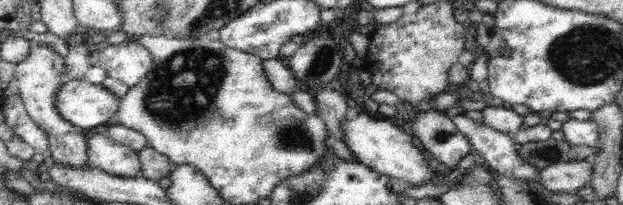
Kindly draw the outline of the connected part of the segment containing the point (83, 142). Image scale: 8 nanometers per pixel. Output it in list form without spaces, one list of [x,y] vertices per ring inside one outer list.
[[[45,43],[36,45],[30,44],[30,54],[28,58],[22,60],[20,64],[16,64],[16,76],[20,98],[28,111],[28,115],[48,135],[48,159],[54,160],[64,165],[86,165],[86,148],[88,136],[82,133],[82,130],[75,127],[69,122],[65,122],[54,111],[54,96],[58,88],[64,84],[62,80],[65,76],[64,58]]]

